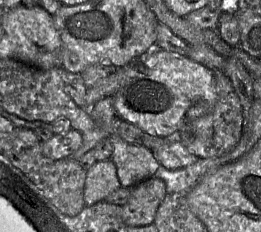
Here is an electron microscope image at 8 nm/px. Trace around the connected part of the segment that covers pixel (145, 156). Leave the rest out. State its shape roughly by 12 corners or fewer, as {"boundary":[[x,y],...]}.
{"boundary":[[111,135],[121,186],[153,177],[161,165],[153,152]]}

